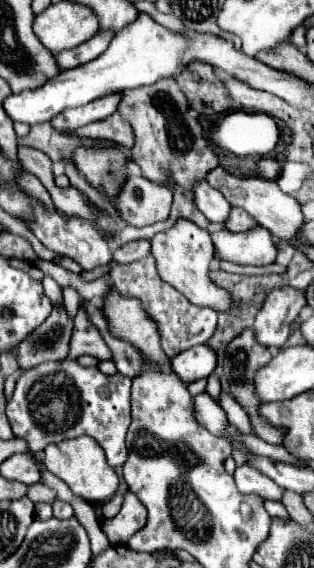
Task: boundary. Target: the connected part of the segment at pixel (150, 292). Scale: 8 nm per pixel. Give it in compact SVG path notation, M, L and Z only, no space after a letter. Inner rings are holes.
M152 255L138 259L134 263L128 263L128 265L114 263L108 277L110 277L110 281L114 281L116 289L122 291L122 295L138 297L142 301L142 307L146 309L146 313L158 323L158 329L162 335L162 349L170 359L194 345L206 343L212 337L212 333L216 329L216 319L218 319L216 311L212 307L194 307L182 293L178 293L168 283L164 283L158 277Z

